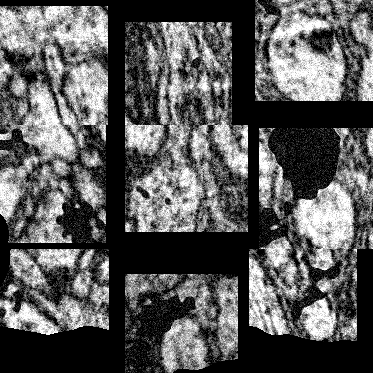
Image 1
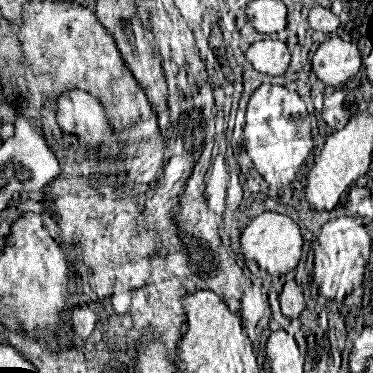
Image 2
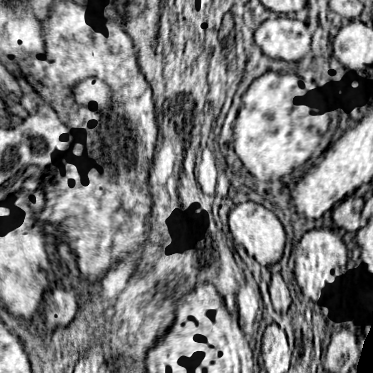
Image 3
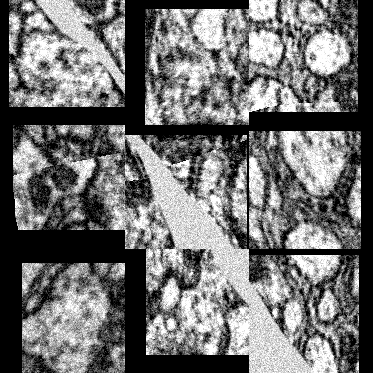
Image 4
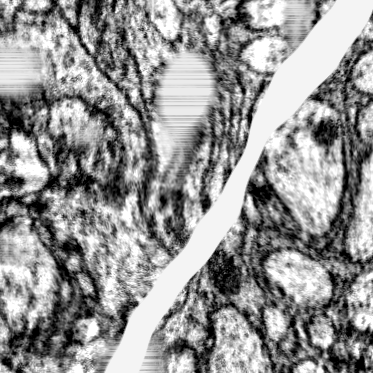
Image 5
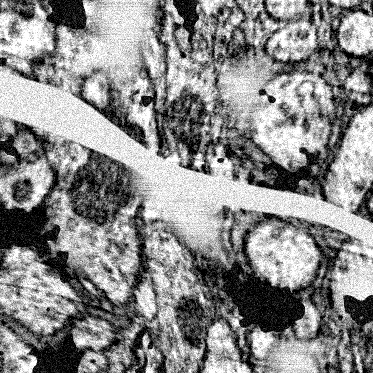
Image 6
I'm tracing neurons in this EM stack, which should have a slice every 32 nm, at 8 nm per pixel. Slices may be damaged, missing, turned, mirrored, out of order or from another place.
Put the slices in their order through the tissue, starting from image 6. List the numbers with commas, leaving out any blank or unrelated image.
6, 3, 4, 2, 5, 1

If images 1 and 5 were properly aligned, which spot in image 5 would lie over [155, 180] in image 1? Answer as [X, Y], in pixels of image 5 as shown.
[116, 233]

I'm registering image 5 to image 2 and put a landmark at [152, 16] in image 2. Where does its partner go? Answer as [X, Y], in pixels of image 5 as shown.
[126, 35]

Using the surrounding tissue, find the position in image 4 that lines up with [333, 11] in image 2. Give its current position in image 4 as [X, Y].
[321, 4]

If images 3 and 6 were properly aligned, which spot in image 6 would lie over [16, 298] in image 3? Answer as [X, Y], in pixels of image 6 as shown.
[37, 319]

